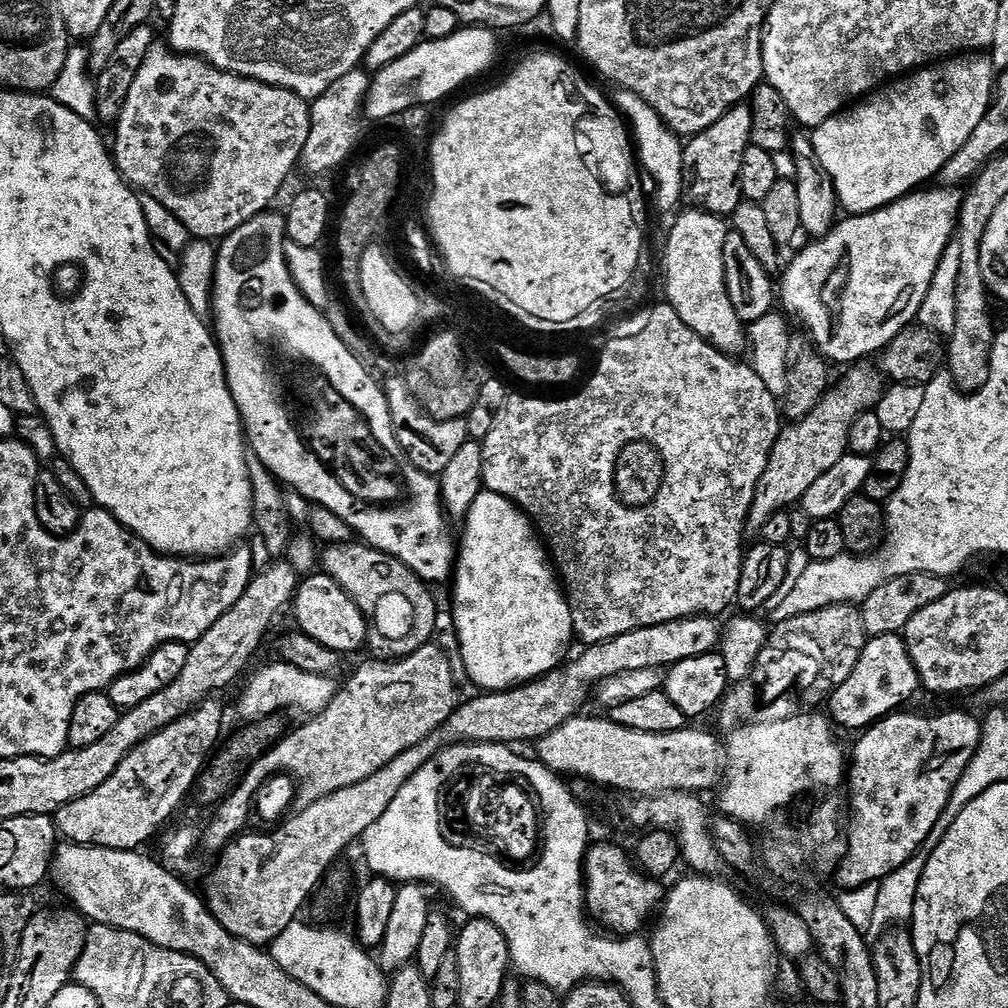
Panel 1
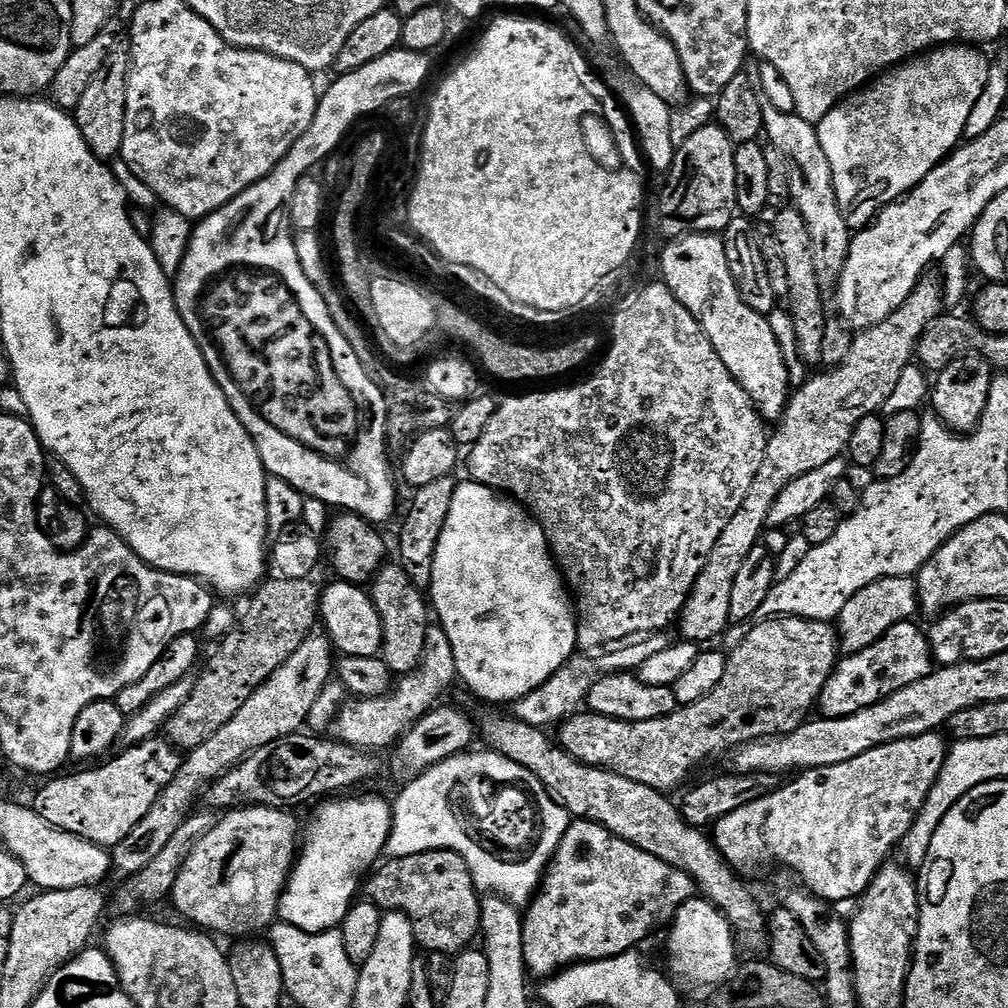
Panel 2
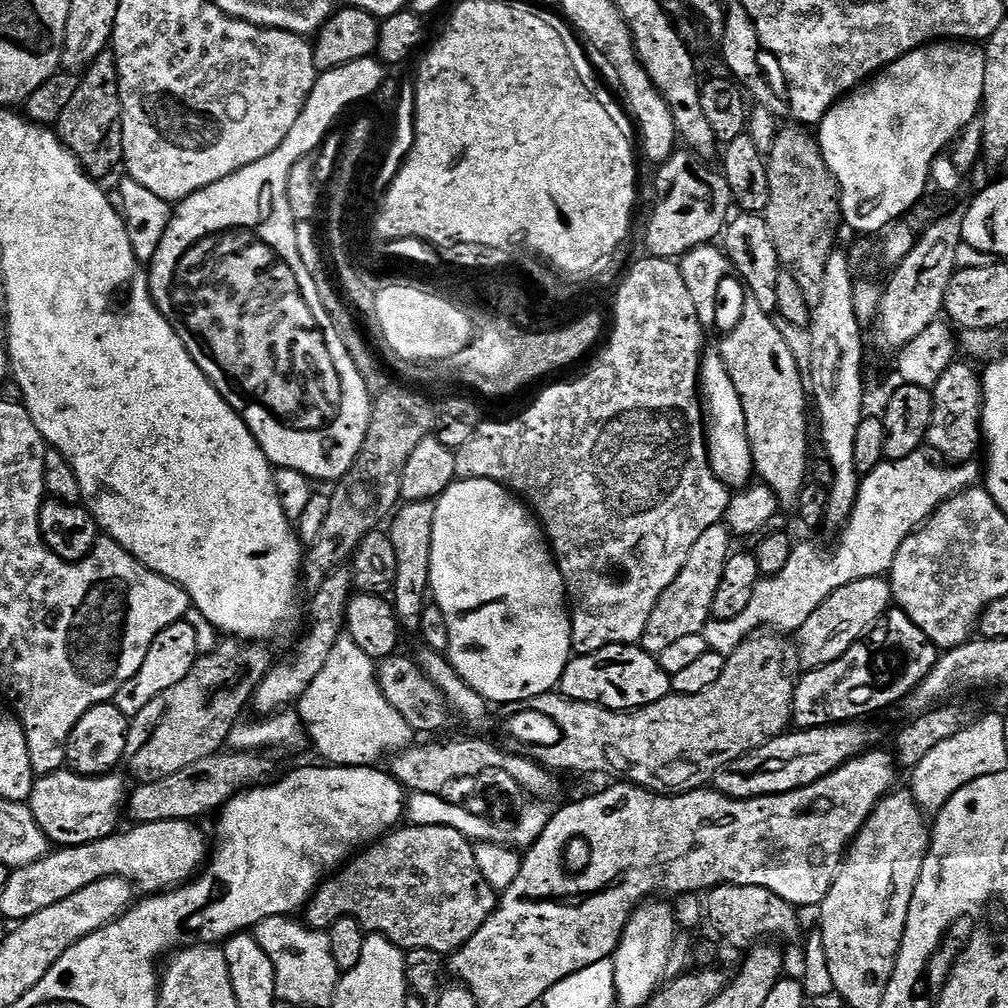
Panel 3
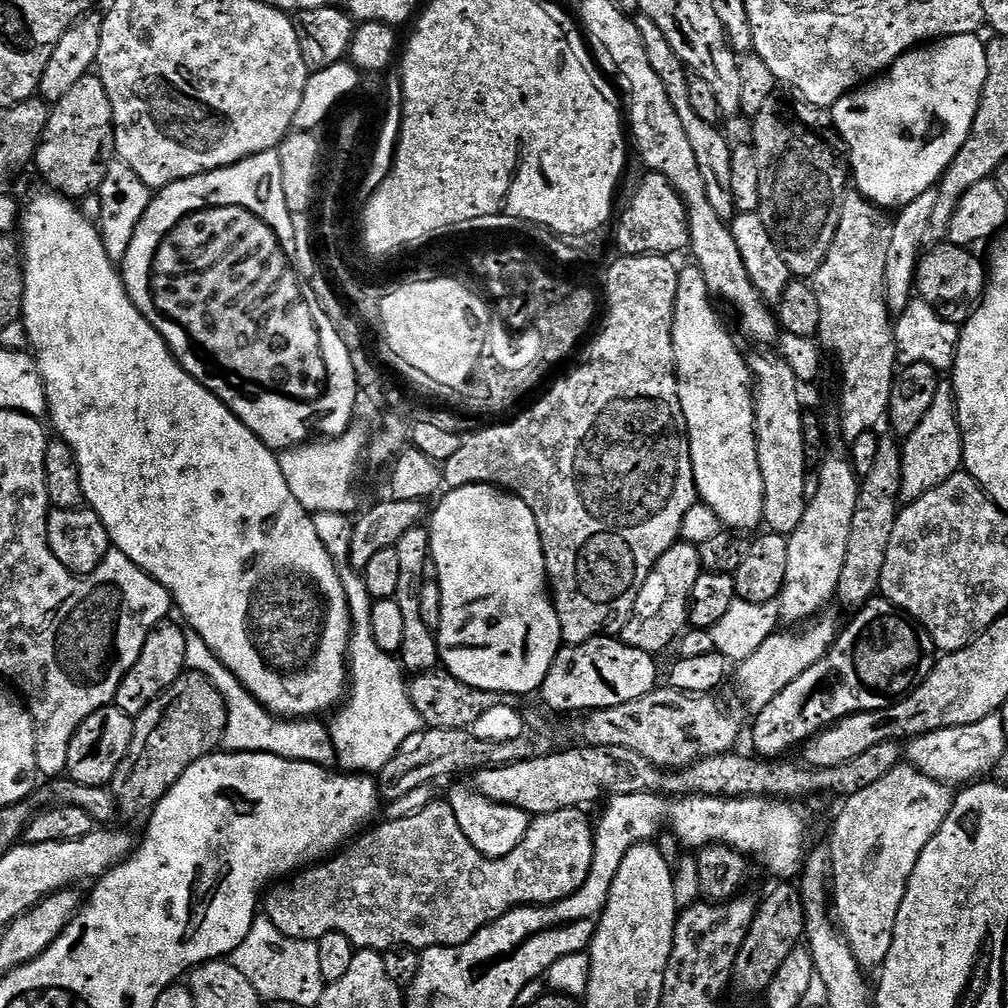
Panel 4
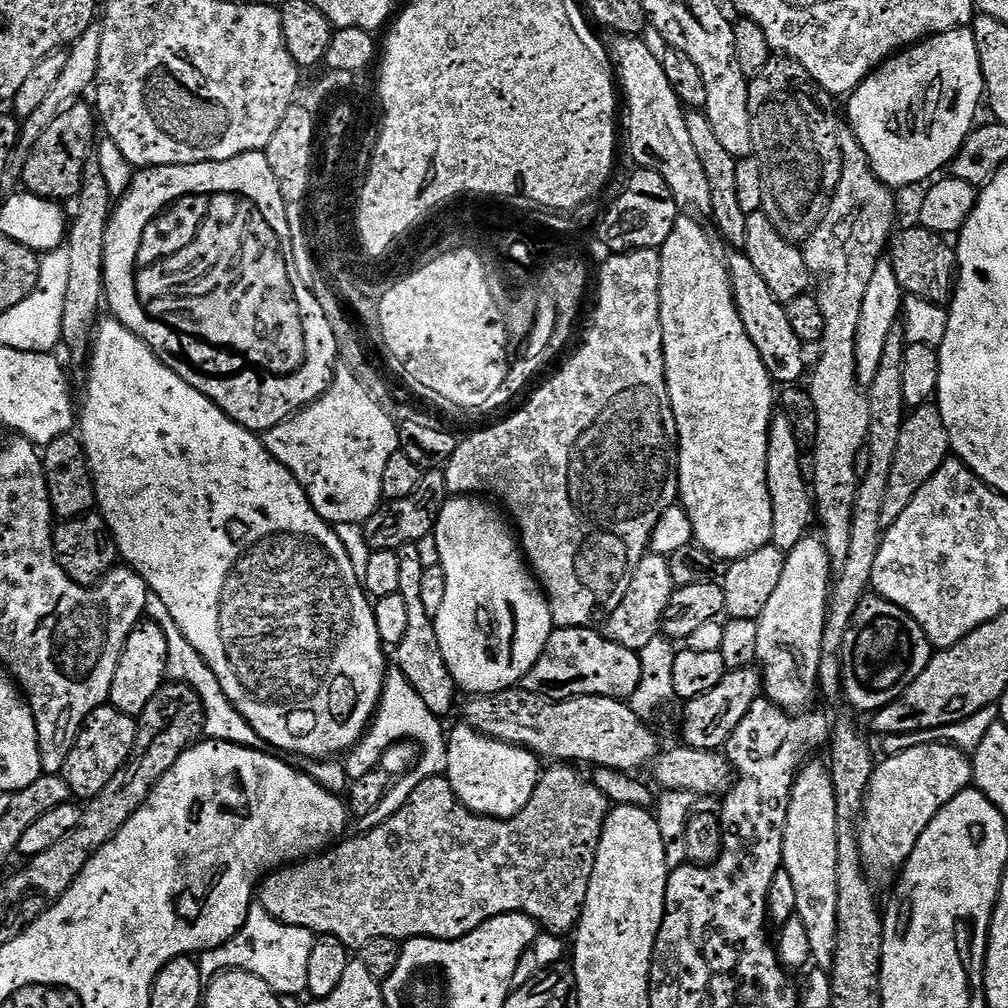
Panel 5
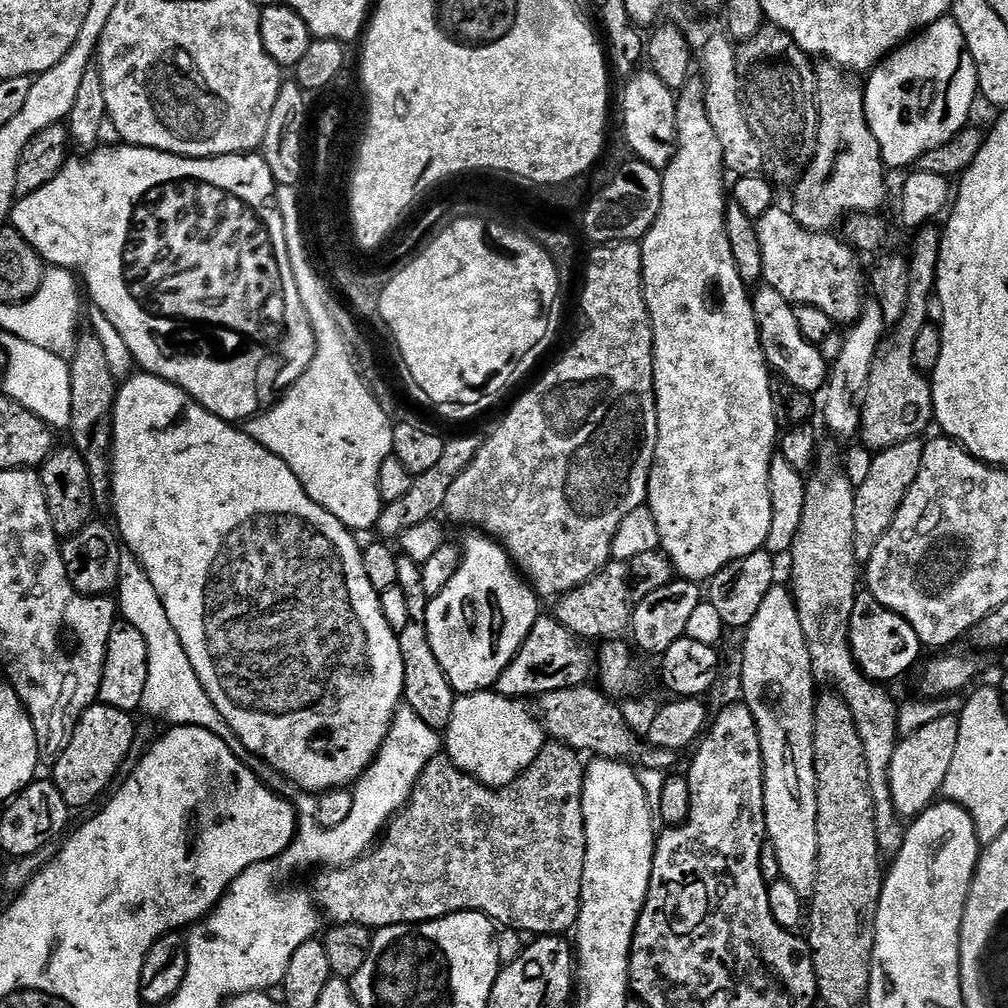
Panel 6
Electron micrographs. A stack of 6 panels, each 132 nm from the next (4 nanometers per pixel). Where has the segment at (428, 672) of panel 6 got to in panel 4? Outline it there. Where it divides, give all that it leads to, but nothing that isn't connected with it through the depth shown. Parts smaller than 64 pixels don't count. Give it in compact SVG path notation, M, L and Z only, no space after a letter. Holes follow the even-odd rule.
M427 527L411 528L402 534L400 541L395 546L400 563L400 577L398 578L398 590L394 599L398 606L402 606L402 642L398 659L409 673L419 674L421 672L431 672L438 664L438 649L436 647L436 637L433 629L428 628L422 622L420 613L420 591L422 584L419 584L420 575L430 568L430 532Z

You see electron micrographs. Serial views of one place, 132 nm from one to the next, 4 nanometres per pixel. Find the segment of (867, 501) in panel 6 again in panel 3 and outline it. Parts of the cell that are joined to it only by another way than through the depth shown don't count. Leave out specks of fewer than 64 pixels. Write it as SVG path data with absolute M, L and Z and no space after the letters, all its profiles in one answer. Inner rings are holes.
M953 362L930 391L932 393L932 417L928 427L927 447L945 456L952 466L969 463L972 455L982 448L980 410L982 407L982 376L968 362Z

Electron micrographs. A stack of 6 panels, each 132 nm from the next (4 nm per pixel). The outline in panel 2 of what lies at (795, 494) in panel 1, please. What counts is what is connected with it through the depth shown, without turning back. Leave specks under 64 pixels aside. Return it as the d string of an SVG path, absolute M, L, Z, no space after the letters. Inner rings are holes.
M925 274L914 290L890 318L872 328L857 331L851 337L852 345L841 364L824 370L821 376L806 379L789 395L784 415L768 437L766 454L758 474L742 502L738 514L730 518L726 530L718 538L714 550L708 555L698 578L692 581L678 625L685 641L707 645L707 640L719 641L730 627L730 593L734 578L752 548L761 543L765 531L764 519L769 519L775 500L787 484L800 475L826 466L839 457L850 442L851 432L862 418L879 413L890 398L902 372L913 363L916 347L930 322L945 311L944 286L939 275Z

